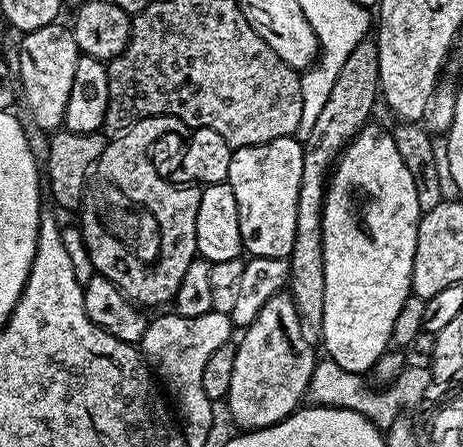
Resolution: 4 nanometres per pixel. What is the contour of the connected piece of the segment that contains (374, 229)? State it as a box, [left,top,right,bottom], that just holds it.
[320,126,422,374]

